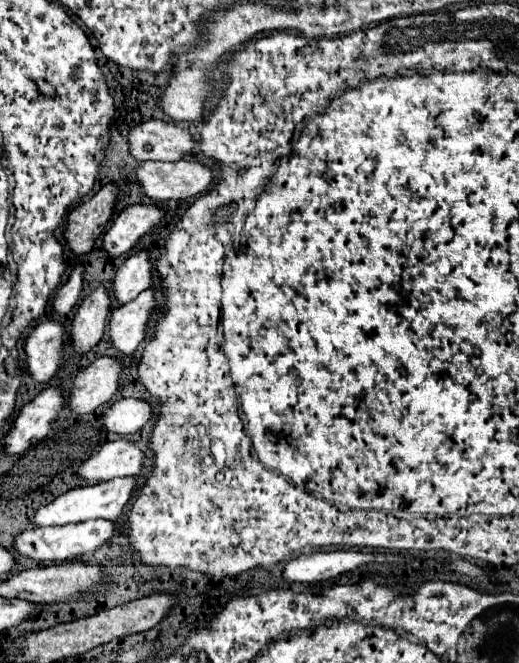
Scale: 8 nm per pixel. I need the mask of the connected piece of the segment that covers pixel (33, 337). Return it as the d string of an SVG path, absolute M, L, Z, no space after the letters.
M43 321L35 325L35 329L25 339L23 349L27 355L27 371L35 381L45 383L57 373L65 347L63 337L65 331L61 323Z

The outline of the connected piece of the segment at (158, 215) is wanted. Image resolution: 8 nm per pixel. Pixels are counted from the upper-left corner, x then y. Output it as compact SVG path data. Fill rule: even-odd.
M129 205L111 223L103 235L103 251L107 257L119 257L133 249L133 245L153 227L163 221L163 211L153 205Z

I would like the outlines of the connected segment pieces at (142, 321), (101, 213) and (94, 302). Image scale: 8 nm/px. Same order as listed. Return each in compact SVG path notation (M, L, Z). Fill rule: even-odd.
M151 289L143 291L137 299L113 309L109 321L109 337L113 347L123 355L131 355L145 337L151 313L157 309Z
M105 185L91 199L71 209L63 231L71 253L85 255L93 249L95 239L103 233L107 221L113 215L117 191L119 189L115 185Z
M103 287L95 289L81 301L69 331L69 343L75 349L75 353L83 355L101 341L109 317L109 307L111 299L103 291Z

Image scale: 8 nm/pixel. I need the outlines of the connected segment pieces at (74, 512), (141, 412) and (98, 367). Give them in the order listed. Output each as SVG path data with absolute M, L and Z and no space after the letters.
M117 477L111 481L101 481L95 485L85 485L85 487L77 487L71 489L59 497L55 497L51 503L39 507L33 515L33 519L29 519L29 523L37 525L37 527L45 527L45 525L67 525L67 523L79 523L79 521L87 521L87 519L109 519L115 521L119 517L119 513L123 511L123 507L127 505L127 501L131 499L131 495L135 493L135 479L133 477Z
M117 399L101 415L107 431L117 435L133 435L151 419L151 407L141 399Z
M101 357L89 363L73 379L73 389L67 399L69 409L77 415L97 411L117 393L119 375L121 375L121 365L111 357Z

